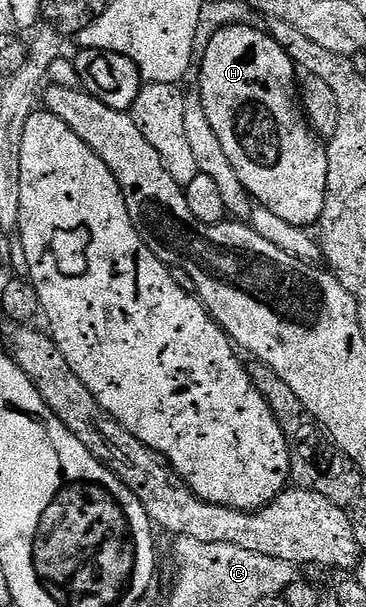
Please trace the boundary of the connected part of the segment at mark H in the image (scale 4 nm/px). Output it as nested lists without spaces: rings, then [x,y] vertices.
[[[236,23],[233,27],[224,27],[221,31],[216,31],[212,35],[212,40],[208,43],[208,48],[204,51],[204,60],[200,63],[200,82],[198,88],[201,91],[202,105],[205,106],[206,117],[209,118],[210,126],[217,134],[218,141],[225,151],[226,157],[229,158],[231,165],[237,171],[238,177],[249,196],[259,206],[268,207],[269,211],[276,213],[282,220],[288,221],[290,225],[303,229],[311,228],[319,224],[320,214],[326,201],[326,185],[328,184],[328,148],[322,142],[319,135],[308,125],[307,119],[304,118],[304,112],[298,102],[298,68],[292,62],[286,49],[278,45],[278,41],[272,39],[267,30],[259,31],[256,27],[247,27],[244,23]]]

